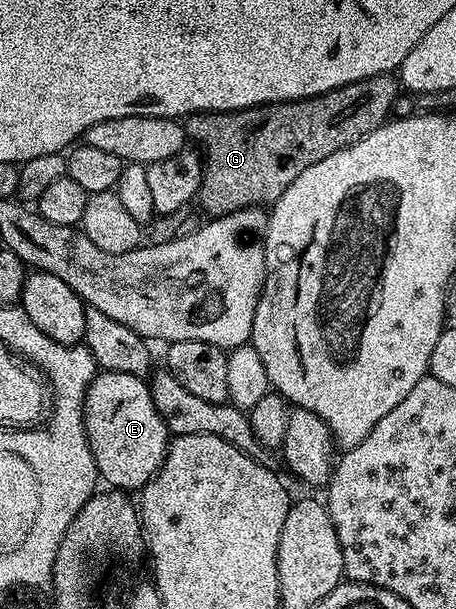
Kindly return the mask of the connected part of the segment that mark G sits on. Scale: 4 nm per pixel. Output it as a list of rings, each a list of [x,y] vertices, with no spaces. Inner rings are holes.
[[[381,73],[356,83],[348,83],[324,95],[305,97],[299,101],[276,101],[272,105],[235,109],[233,113],[190,114],[184,121],[187,138],[193,144],[195,141],[199,145],[197,148],[204,154],[202,188],[198,190],[196,198],[197,204],[202,204],[201,212],[213,219],[241,209],[273,206],[280,195],[288,191],[292,179],[296,179],[300,171],[312,167],[312,163],[320,163],[320,159],[328,159],[328,155],[364,139],[364,135],[385,125],[398,93],[399,82],[393,76]]]

